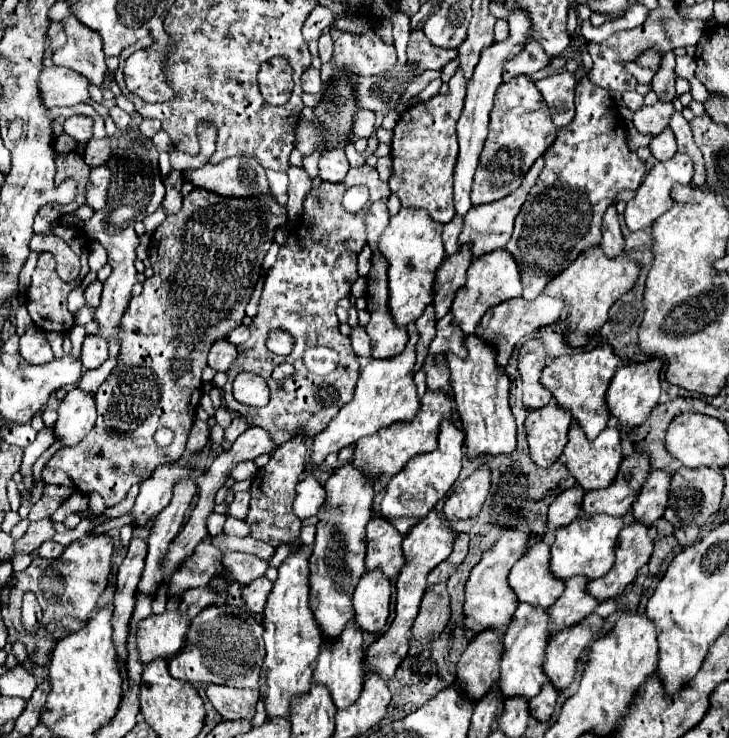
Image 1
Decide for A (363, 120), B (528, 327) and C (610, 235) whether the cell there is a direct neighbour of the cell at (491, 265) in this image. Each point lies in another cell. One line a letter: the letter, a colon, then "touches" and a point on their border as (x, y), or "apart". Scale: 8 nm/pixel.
A: apart
B: touches (492, 307)
C: apart

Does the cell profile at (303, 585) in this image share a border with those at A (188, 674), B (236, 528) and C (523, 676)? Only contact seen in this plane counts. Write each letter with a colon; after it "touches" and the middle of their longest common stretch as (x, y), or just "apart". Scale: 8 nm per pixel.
A: touches (262, 640)
B: apart
C: apart

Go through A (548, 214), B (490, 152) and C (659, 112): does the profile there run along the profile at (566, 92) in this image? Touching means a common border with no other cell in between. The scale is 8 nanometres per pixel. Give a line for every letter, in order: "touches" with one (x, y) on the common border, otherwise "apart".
A: touches (574, 107)
B: touches (547, 105)
C: apart

